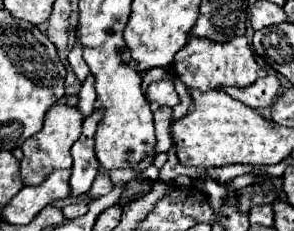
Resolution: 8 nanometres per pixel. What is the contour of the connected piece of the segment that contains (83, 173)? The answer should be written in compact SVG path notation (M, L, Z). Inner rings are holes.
M95 109L89 117L83 119L83 131L81 137L75 141L71 153L73 153L73 167L71 167L71 195L87 193L93 185L93 179L97 175L97 159L93 155L93 135L97 129L97 123L103 117L103 109Z

